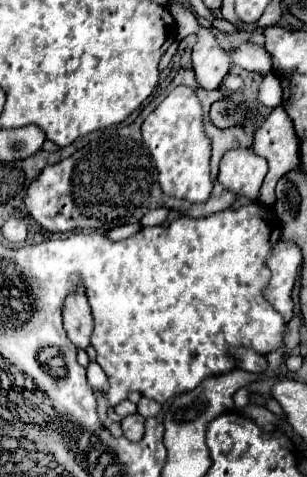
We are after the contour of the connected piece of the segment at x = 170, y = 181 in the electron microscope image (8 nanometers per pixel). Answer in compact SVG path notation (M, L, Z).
M179 86L173 92L169 92L163 104L145 118L143 142L149 146L149 152L155 160L159 172L159 186L161 190L165 190L165 194L189 202L199 202L201 192L203 192L203 200L209 198L213 188L211 184L213 181L209 175L211 144L209 138L203 134L203 110L193 90L189 90L187 86Z

